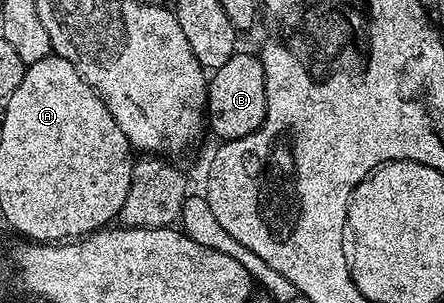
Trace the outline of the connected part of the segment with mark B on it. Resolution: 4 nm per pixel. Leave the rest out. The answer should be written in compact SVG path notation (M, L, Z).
M243 49L236 50L225 65L214 68L207 80L207 106L205 123L216 135L216 140L244 139L249 137L265 121L265 69L263 60L258 54L250 55Z

